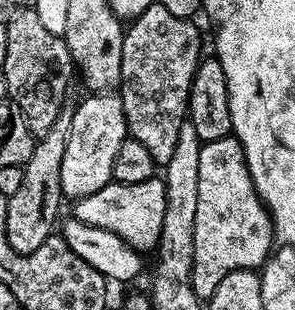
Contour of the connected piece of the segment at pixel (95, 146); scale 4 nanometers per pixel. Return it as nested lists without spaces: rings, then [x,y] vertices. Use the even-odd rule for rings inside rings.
[[[112,94],[86,96],[86,101],[73,113],[73,122],[67,128],[63,163],[59,167],[61,192],[66,198],[80,199],[95,195],[104,185],[113,181],[115,154],[127,139],[125,111],[121,98]]]

